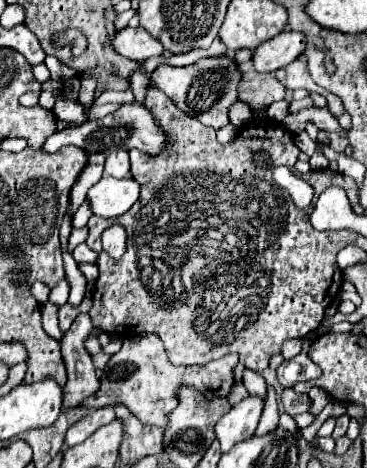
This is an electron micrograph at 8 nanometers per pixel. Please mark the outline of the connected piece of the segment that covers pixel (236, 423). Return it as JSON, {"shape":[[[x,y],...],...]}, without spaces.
{"shape":[[[249,395],[237,405],[233,405],[215,425],[217,439],[221,443],[221,451],[229,451],[233,443],[249,437],[255,433],[259,417],[263,413],[265,401],[259,395]]]}

